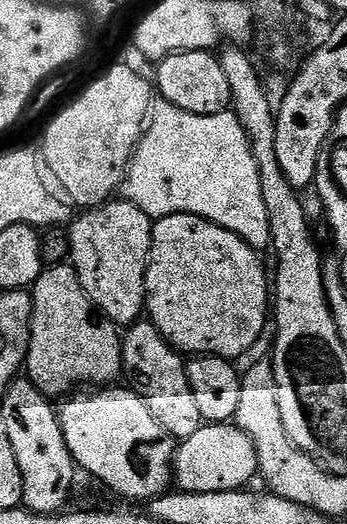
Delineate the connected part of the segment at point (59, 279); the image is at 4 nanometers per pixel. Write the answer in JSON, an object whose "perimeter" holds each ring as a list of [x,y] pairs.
{"perimeter":[[[70,263],[55,264],[44,267],[43,273],[30,289],[31,293],[31,341],[27,347],[25,361],[26,379],[37,386],[48,398],[66,397],[74,384],[95,384],[91,386],[107,386],[121,376],[123,372],[123,342],[120,329],[112,320],[108,320],[96,308],[85,290],[79,284],[75,269]]]}

